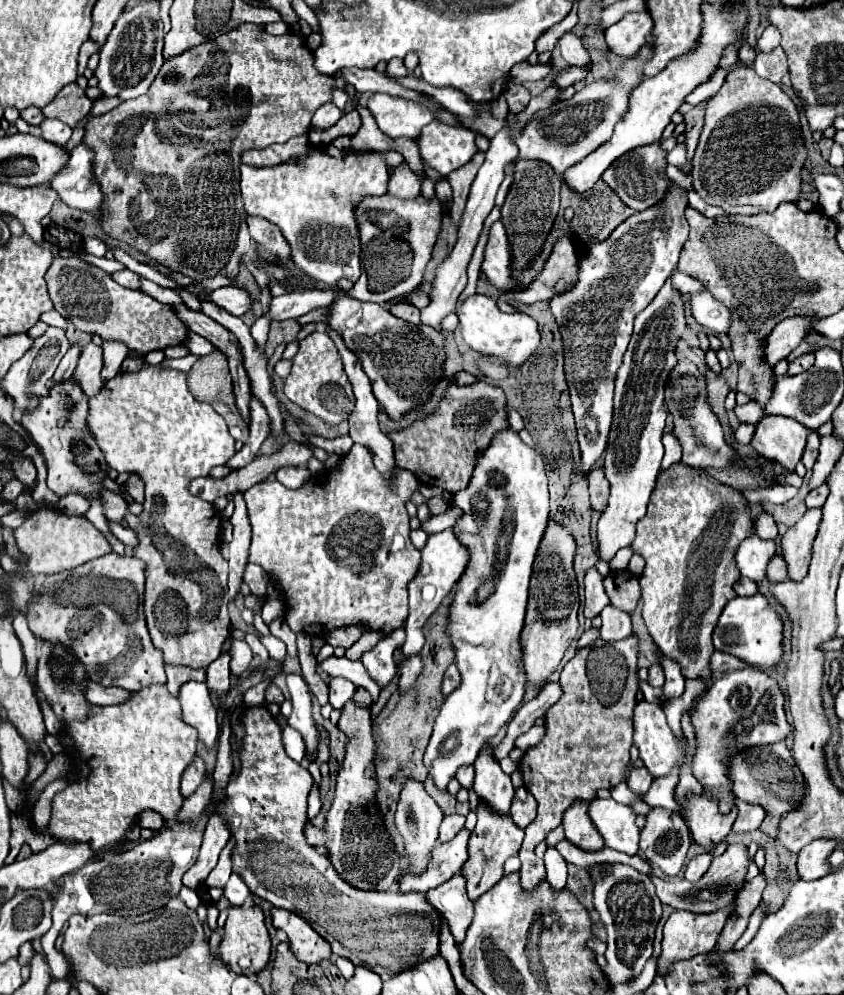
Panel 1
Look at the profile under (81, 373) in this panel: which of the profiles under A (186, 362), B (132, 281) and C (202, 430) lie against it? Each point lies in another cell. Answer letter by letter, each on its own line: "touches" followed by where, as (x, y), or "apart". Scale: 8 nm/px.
A: apart
B: apart
C: touches (98, 392)

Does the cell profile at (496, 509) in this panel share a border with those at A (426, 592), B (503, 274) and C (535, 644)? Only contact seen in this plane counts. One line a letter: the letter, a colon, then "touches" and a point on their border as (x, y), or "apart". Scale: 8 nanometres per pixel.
A: touches (468, 553)
B: apart
C: touches (527, 601)

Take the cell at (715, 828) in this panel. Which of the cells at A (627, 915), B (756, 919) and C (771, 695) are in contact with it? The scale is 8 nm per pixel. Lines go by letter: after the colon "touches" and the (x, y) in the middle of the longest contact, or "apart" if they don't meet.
A: apart
B: apart
C: touches (717, 804)

